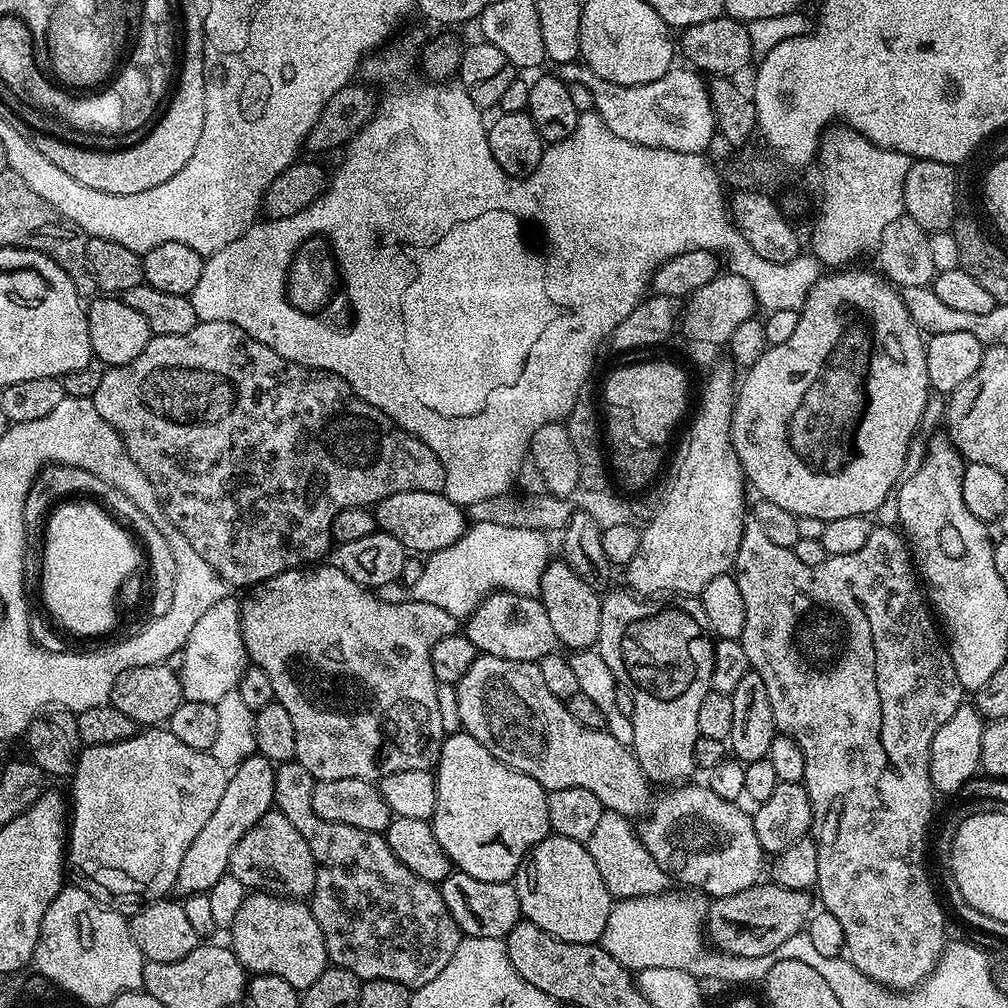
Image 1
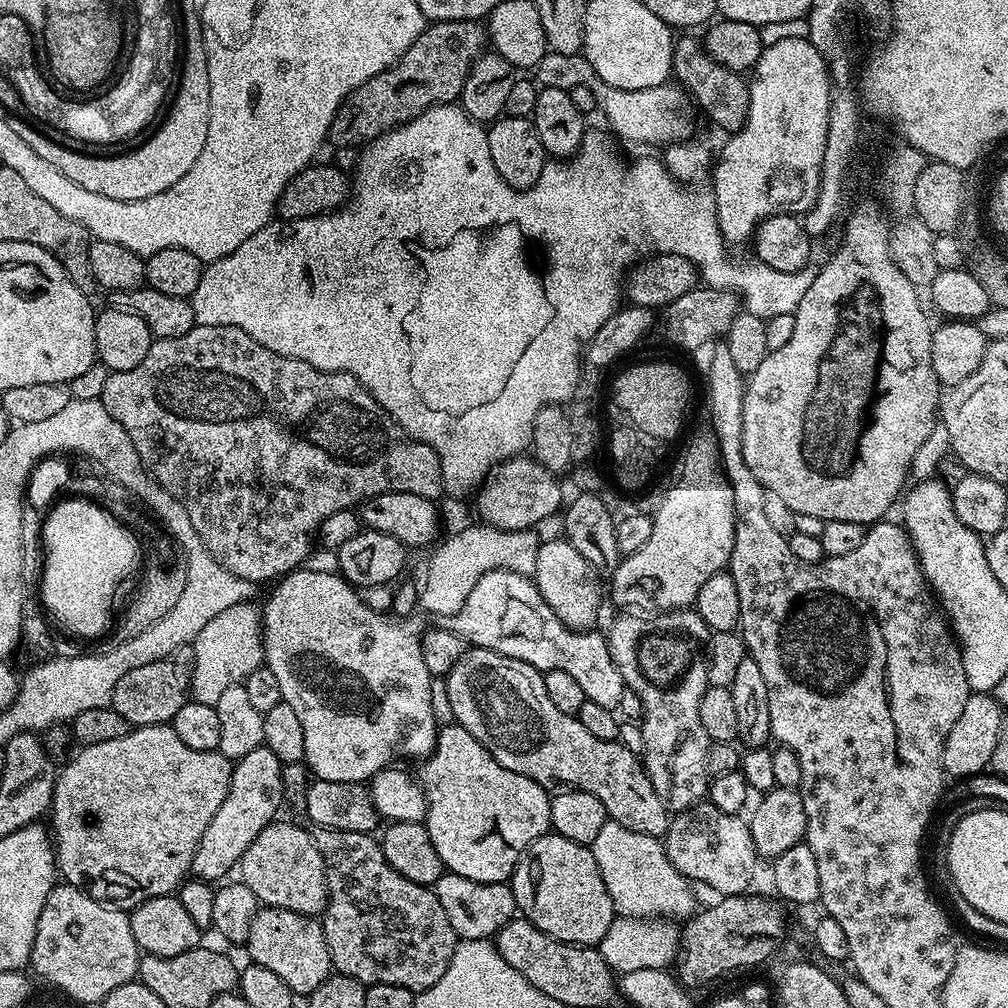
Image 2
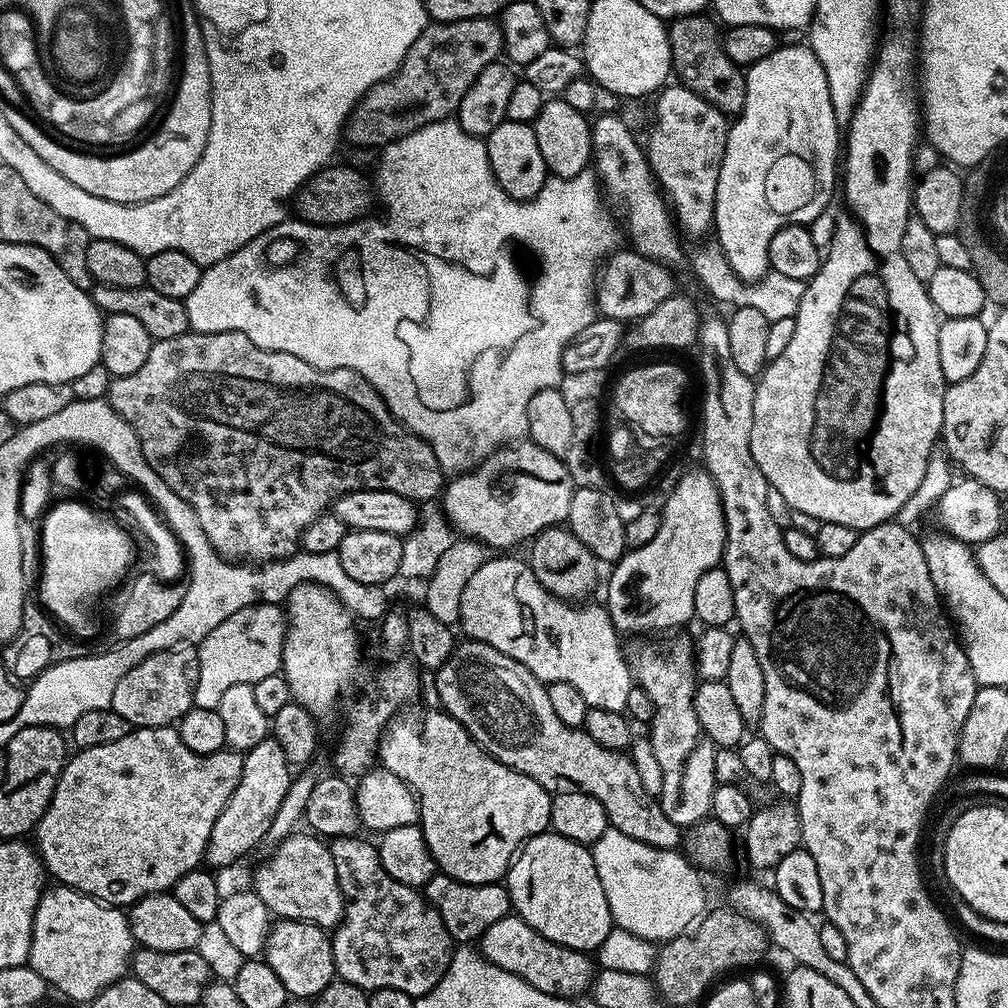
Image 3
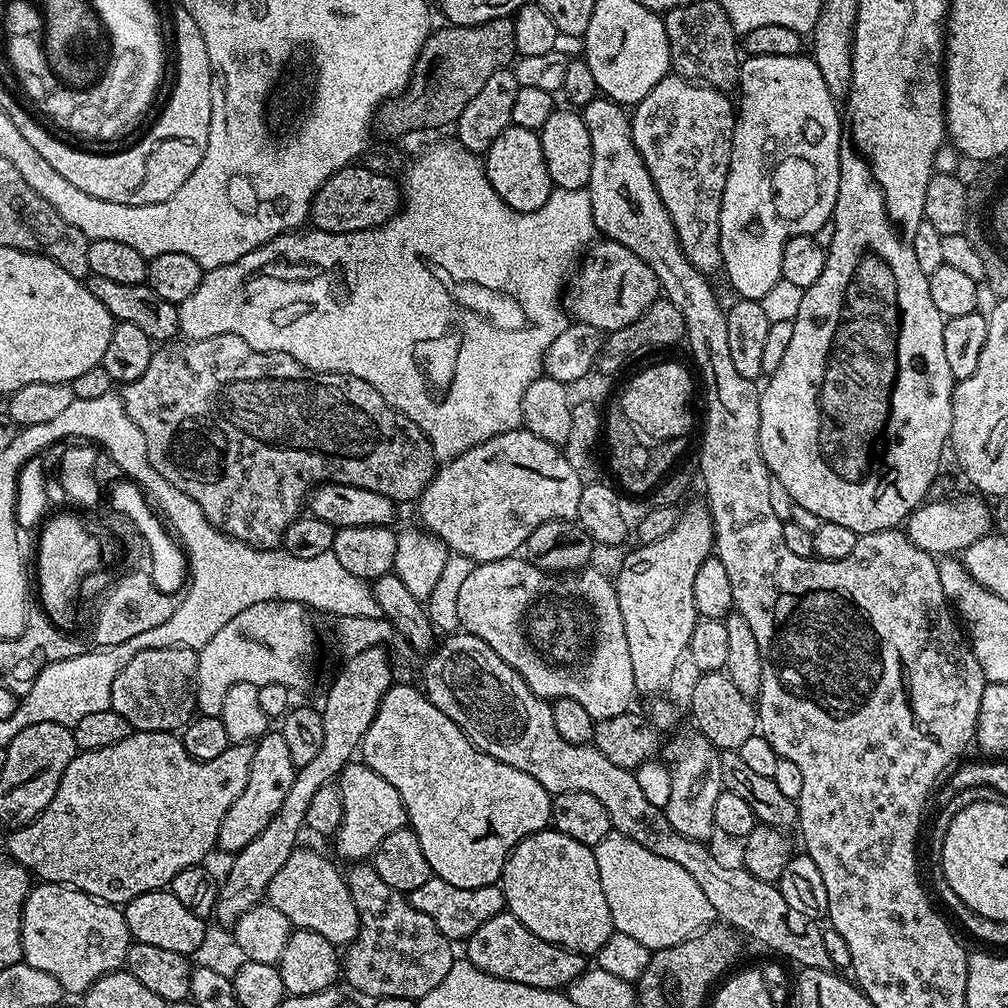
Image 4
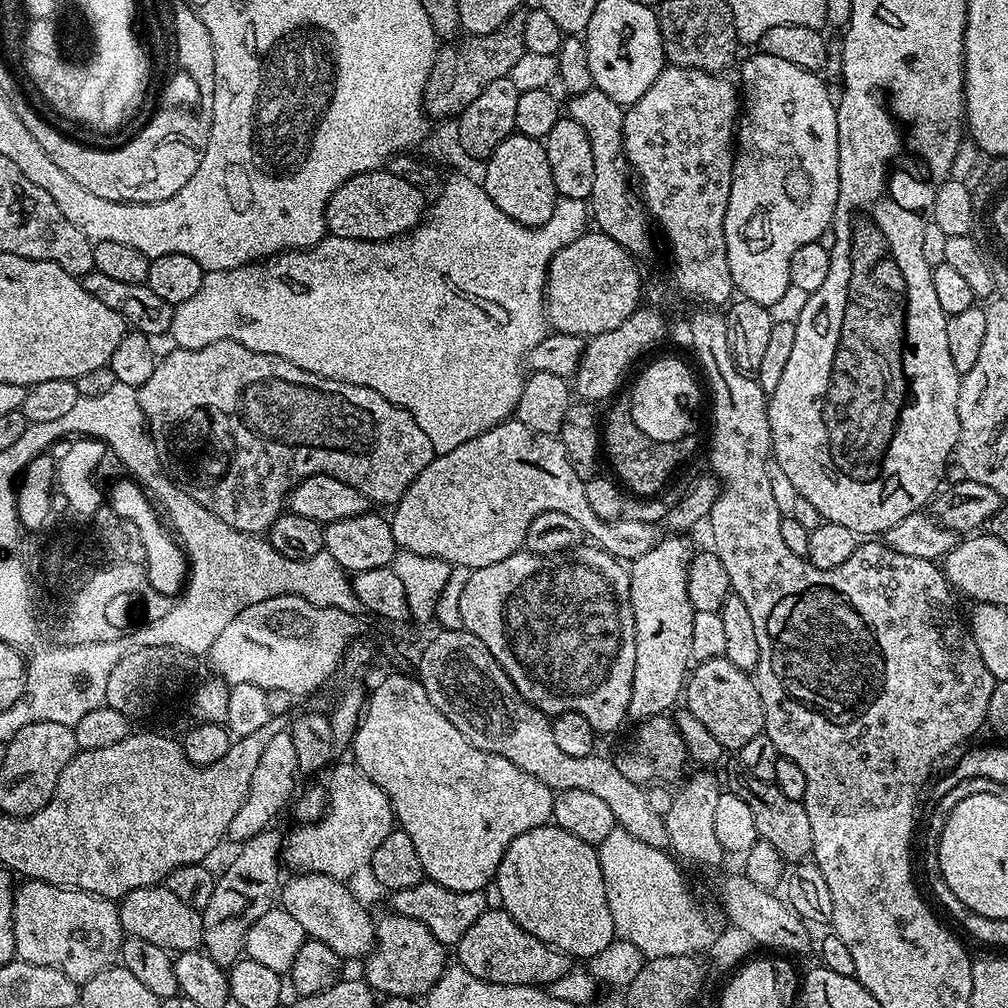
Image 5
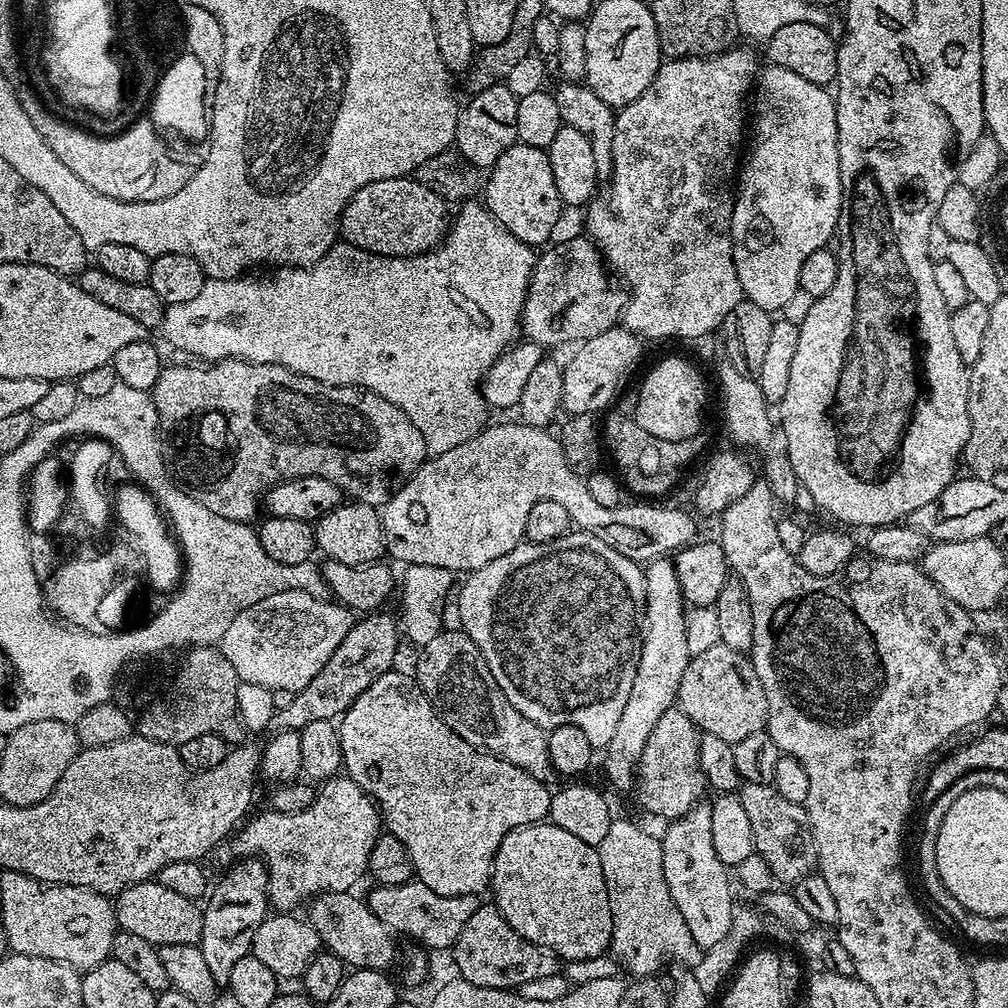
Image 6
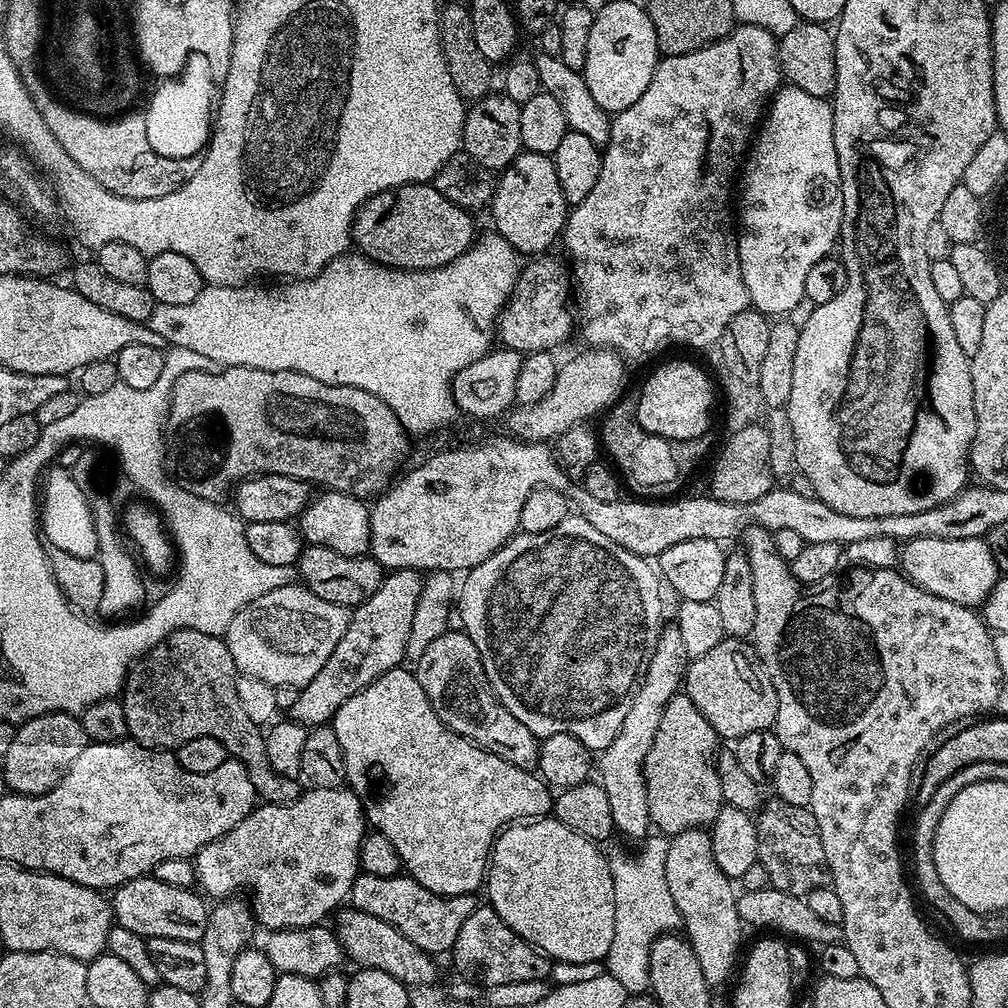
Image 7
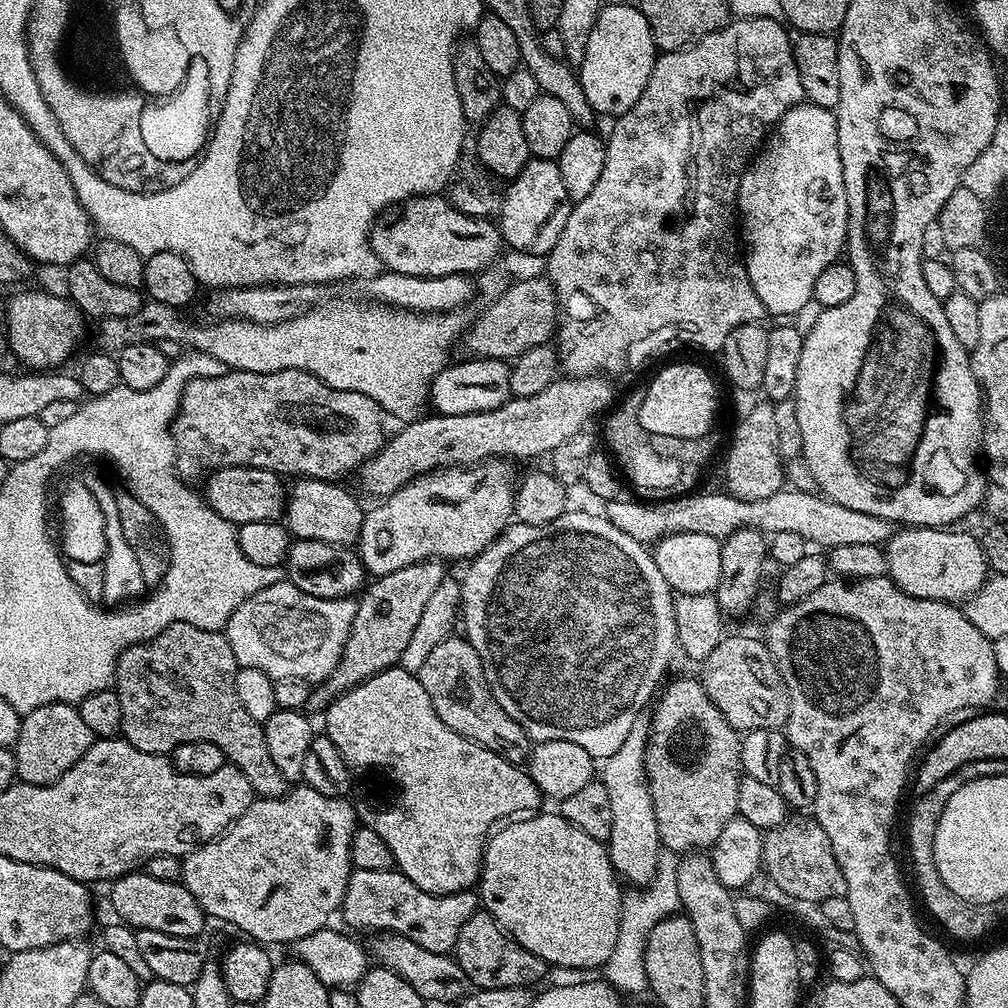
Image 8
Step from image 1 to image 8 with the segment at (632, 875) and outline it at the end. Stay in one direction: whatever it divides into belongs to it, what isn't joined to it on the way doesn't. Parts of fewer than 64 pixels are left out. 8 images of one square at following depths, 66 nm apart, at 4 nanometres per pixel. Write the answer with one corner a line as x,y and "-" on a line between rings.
664,850
659,856
656,867
656,877
649,884
628,890
623,893
620,902
620,925
618,926
618,942
611,952
610,958
605,962
602,976
607,983
616,989
617,993
625,997
636,996
648,992
648,979
646,978
646,938
650,938
650,930
662,922
662,918
673,916
680,908
678,898
678,884
676,882
677,857

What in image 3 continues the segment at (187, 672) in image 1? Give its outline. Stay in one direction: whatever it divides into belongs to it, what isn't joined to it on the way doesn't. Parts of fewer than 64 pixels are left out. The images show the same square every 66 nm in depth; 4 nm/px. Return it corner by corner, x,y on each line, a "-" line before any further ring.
251,604
238,614
230,614
222,626
214,626
210,634
198,645
198,682
193,691
193,702
197,708
216,708
222,702
222,693
235,684
257,684
262,678
277,675
281,671
284,633
286,631
286,612
278,604

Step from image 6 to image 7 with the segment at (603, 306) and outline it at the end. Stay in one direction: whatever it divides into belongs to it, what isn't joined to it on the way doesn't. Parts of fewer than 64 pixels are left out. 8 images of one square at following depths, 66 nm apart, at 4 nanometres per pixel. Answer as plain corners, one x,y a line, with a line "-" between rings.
544,254
533,260
536,260
533,264
523,265
516,279
516,288
498,321
499,343
521,354
556,350
574,332
574,312
568,309
569,265
563,259
555,260
552,254

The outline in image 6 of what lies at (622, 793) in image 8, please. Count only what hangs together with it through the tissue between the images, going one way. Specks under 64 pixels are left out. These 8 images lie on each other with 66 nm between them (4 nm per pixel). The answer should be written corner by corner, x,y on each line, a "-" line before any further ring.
668,558
651,561
644,574
644,589
638,674
634,674
634,686
630,686
630,698
626,710
622,710
618,727
614,729
614,738
610,738
602,752
604,772
620,792
628,792
631,788
633,791
642,750
646,750
646,742
650,742
650,734
654,734
654,726
658,726
662,714
677,703
682,674
686,674
690,659
686,650
686,601
679,586
675,563

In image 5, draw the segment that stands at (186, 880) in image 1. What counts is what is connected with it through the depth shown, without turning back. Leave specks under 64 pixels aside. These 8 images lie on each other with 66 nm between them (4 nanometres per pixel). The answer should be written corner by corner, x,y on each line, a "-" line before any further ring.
284,731
275,735
262,753
262,759
258,761
258,767
254,769
254,778
250,778
250,790
246,794
246,802
234,814
230,821
227,839
229,841
243,842
254,838
260,832
267,832
273,827
276,815
289,807
294,793
297,791
296,776
301,775
298,766
298,758
294,754
294,738
291,731

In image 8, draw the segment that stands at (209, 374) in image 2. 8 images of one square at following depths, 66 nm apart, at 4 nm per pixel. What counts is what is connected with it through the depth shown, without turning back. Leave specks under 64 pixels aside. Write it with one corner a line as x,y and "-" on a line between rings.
283,368
277,372
238,372
235,370
225,371
218,378
200,378
190,382
180,399
180,411
176,413
172,421
172,437
176,439
176,471
180,473
181,480
196,482
200,475
205,475
204,468
212,470
217,467
216,456
224,456
223,463
231,466
237,464
243,468
269,468
271,472
277,472
281,478
344,478
360,469
363,464
382,447
386,439
384,424
380,408
366,394
358,394
350,390
338,390
331,388
326,382
322,382
314,374

